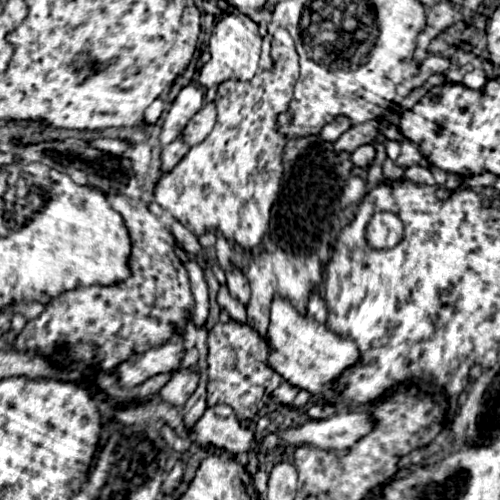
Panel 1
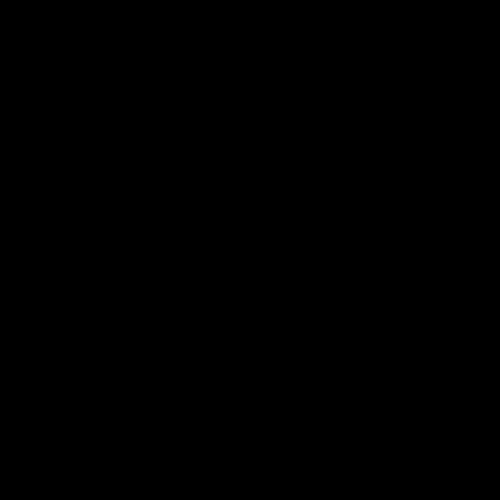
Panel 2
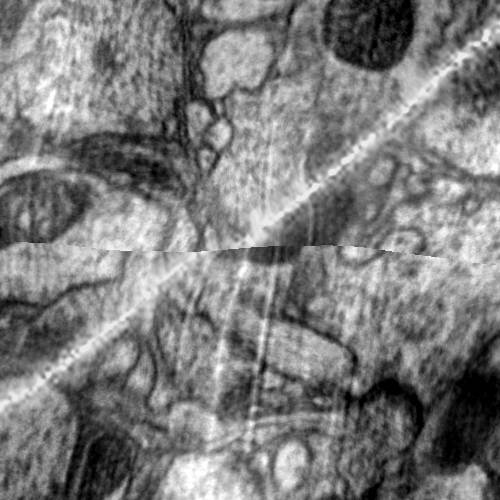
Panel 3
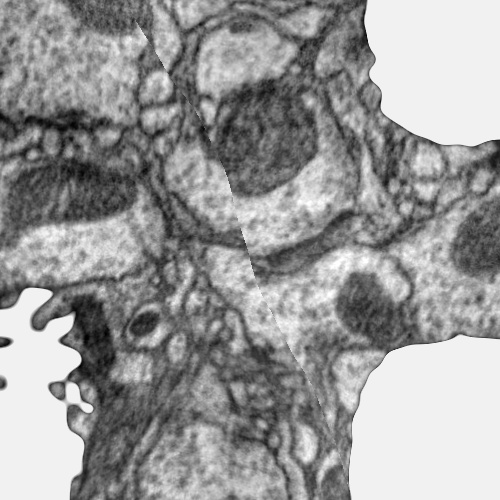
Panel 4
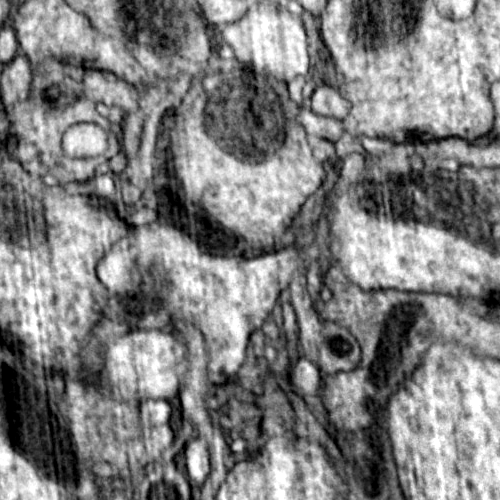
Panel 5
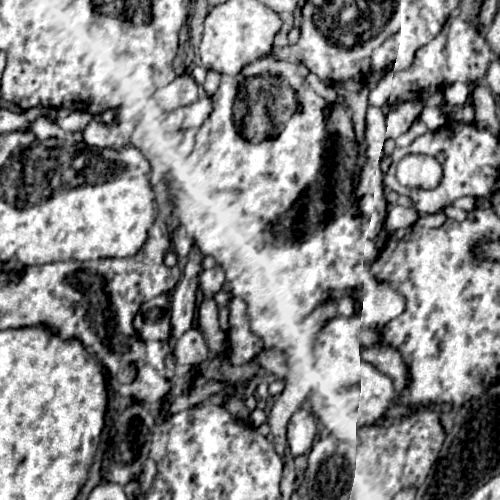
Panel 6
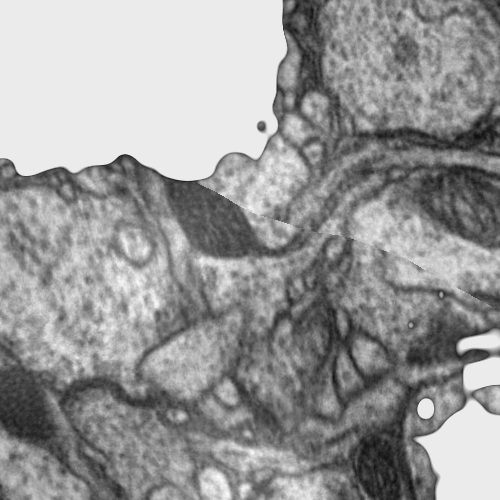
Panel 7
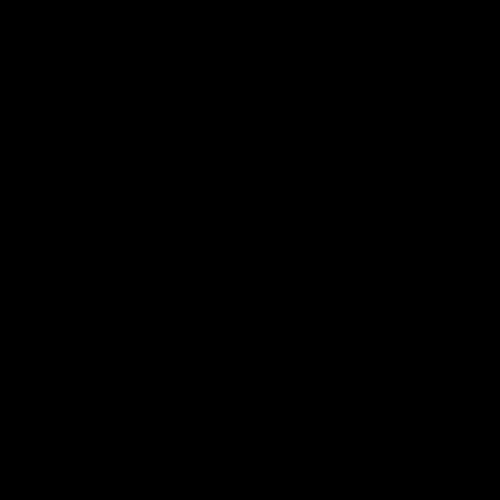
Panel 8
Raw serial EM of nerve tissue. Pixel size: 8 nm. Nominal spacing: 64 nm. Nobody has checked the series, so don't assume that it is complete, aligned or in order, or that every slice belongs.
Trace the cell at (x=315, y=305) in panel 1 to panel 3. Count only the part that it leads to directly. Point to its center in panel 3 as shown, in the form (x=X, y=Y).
(x=292, y=311)

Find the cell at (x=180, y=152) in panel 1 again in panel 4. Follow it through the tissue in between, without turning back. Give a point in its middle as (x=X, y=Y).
(x=162, y=142)

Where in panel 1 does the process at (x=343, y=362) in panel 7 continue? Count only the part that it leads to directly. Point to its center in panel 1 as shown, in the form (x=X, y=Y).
(x=181, y=385)

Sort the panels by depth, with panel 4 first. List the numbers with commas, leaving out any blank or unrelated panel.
4, 5, 6, 7, 3, 1

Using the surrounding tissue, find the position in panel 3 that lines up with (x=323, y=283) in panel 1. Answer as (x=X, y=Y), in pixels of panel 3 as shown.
(x=293, y=288)

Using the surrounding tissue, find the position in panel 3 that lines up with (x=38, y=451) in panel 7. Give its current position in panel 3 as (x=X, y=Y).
(x=433, y=486)

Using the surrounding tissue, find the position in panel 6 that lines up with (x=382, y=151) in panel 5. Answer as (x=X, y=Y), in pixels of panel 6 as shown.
(x=114, y=119)

